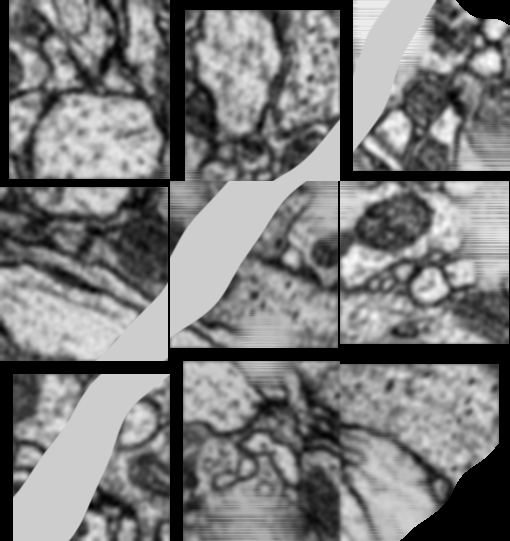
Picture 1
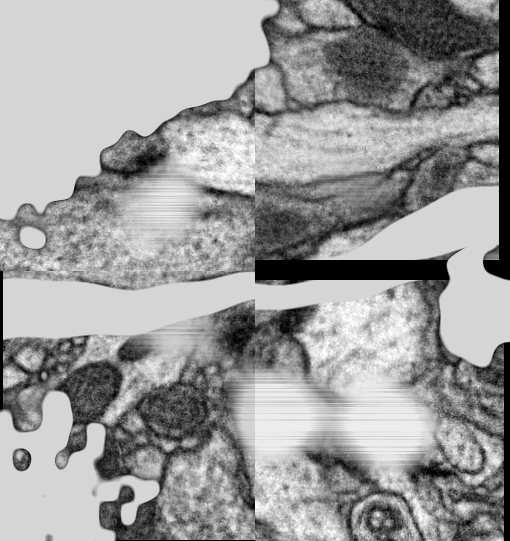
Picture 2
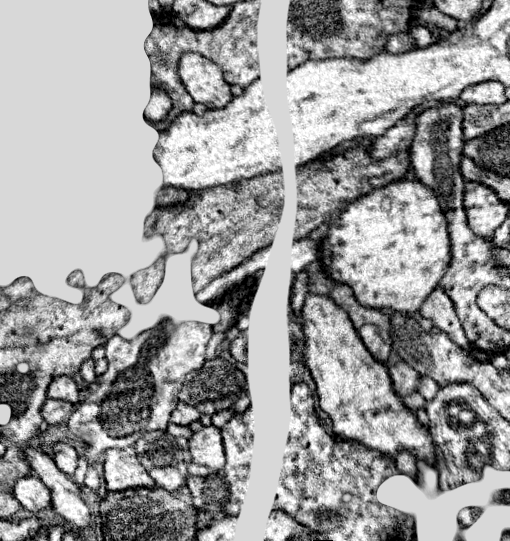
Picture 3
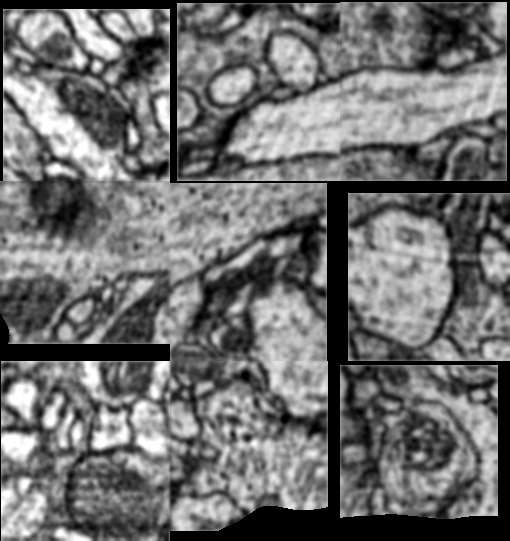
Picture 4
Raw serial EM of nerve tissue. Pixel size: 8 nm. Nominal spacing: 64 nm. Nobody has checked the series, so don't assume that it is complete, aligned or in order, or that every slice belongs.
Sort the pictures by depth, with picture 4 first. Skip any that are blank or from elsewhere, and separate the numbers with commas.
4, 3, 2, 1

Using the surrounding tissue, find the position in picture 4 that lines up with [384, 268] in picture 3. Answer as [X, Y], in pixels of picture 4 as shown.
[393, 295]

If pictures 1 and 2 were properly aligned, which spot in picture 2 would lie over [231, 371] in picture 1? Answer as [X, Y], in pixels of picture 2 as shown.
[214, 179]

